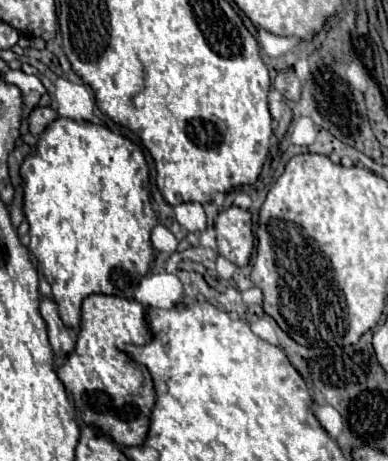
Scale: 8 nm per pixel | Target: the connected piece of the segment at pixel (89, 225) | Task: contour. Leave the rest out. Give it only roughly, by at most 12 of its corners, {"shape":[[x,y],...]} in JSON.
{"shape":[[58,117],[20,167],[66,327],[154,259],[138,145]]}

